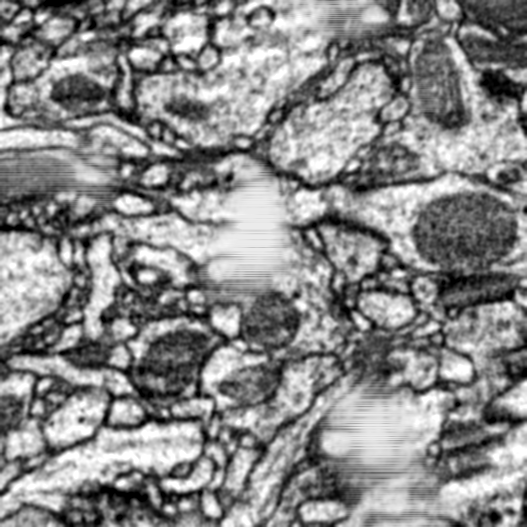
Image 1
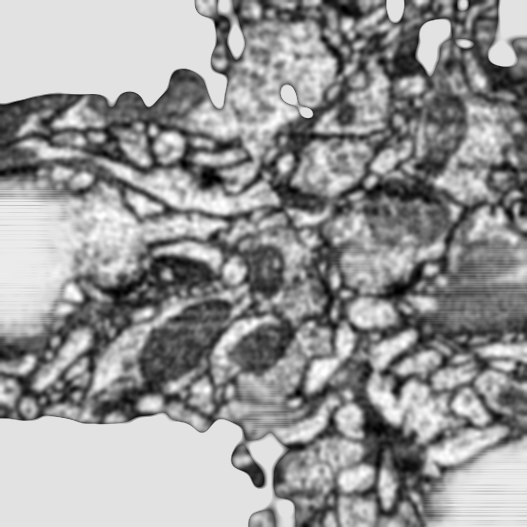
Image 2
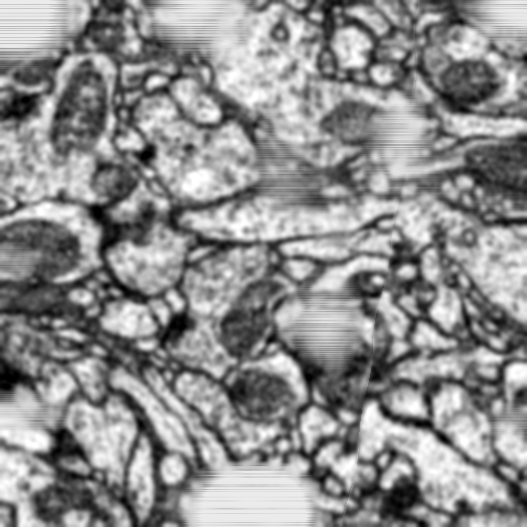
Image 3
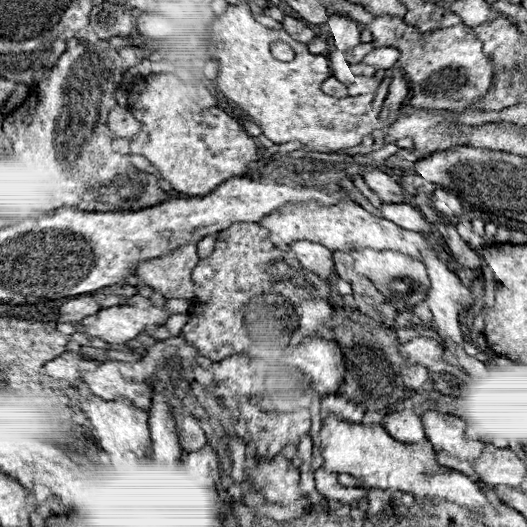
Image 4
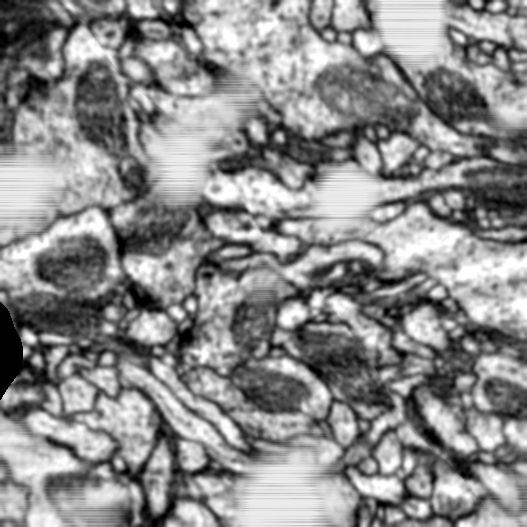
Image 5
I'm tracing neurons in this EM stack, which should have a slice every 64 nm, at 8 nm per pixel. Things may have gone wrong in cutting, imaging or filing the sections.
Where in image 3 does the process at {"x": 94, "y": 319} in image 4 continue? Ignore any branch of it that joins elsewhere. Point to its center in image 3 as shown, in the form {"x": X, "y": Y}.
{"x": 128, "y": 319}

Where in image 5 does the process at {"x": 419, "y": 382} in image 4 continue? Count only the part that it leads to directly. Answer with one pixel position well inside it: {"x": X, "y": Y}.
{"x": 404, "y": 344}

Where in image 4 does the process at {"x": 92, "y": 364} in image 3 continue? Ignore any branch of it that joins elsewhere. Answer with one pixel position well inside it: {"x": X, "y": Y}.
{"x": 120, "y": 380}

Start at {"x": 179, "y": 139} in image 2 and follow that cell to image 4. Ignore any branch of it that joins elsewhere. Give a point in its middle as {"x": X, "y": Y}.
{"x": 387, "y": 188}

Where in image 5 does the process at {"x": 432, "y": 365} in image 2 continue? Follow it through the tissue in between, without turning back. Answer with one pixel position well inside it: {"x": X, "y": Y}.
{"x": 188, "y": 425}

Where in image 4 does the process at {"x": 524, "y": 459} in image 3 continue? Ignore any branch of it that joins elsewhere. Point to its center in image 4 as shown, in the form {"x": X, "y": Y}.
{"x": 500, "y": 467}

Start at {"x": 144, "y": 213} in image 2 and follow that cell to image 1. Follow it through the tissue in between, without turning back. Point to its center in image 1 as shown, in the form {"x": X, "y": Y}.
{"x": 130, "y": 204}

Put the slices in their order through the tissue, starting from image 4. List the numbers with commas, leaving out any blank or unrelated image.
4, 1, 3, 5, 2

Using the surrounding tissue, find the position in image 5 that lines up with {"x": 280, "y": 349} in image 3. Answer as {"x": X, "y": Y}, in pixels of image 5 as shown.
{"x": 290, "y": 354}

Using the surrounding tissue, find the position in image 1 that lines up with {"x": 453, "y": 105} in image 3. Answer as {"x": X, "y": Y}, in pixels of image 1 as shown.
{"x": 84, "y": 119}

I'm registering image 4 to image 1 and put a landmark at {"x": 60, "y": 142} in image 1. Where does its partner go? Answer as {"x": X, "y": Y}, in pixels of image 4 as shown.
{"x": 458, "y": 139}

